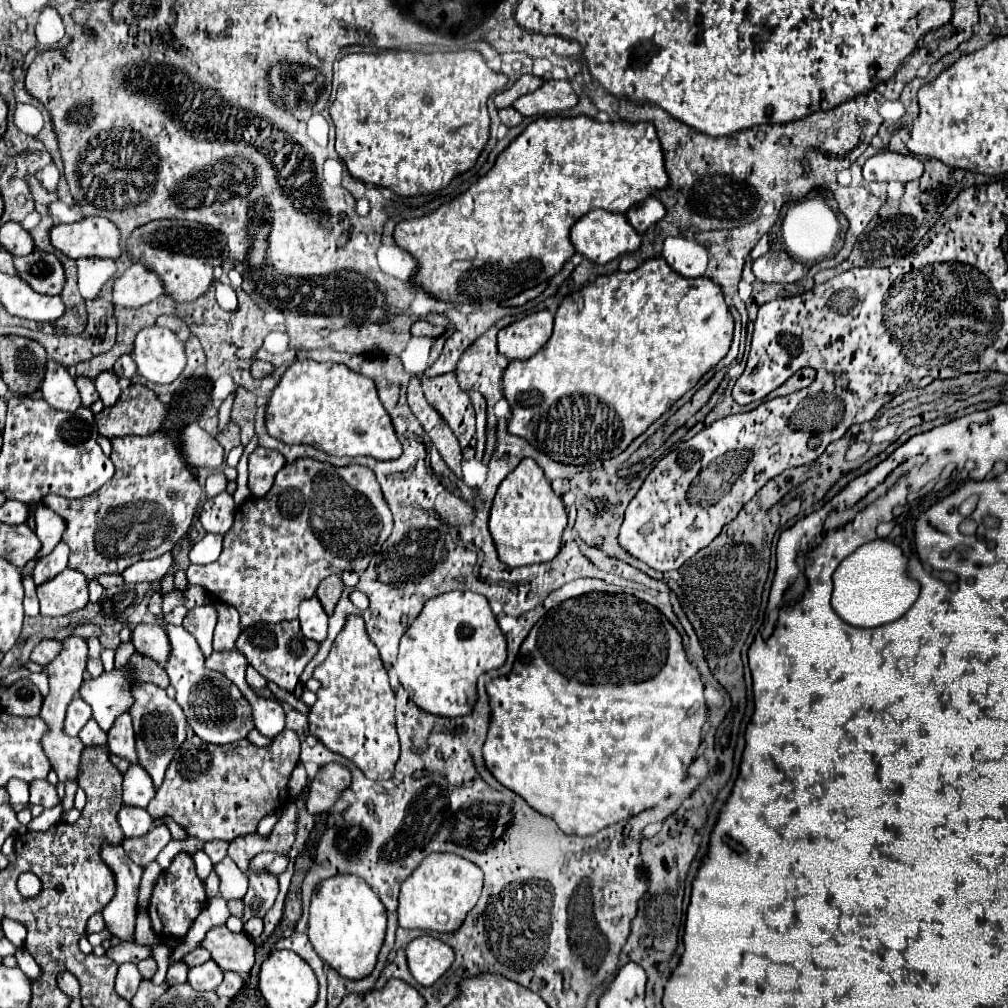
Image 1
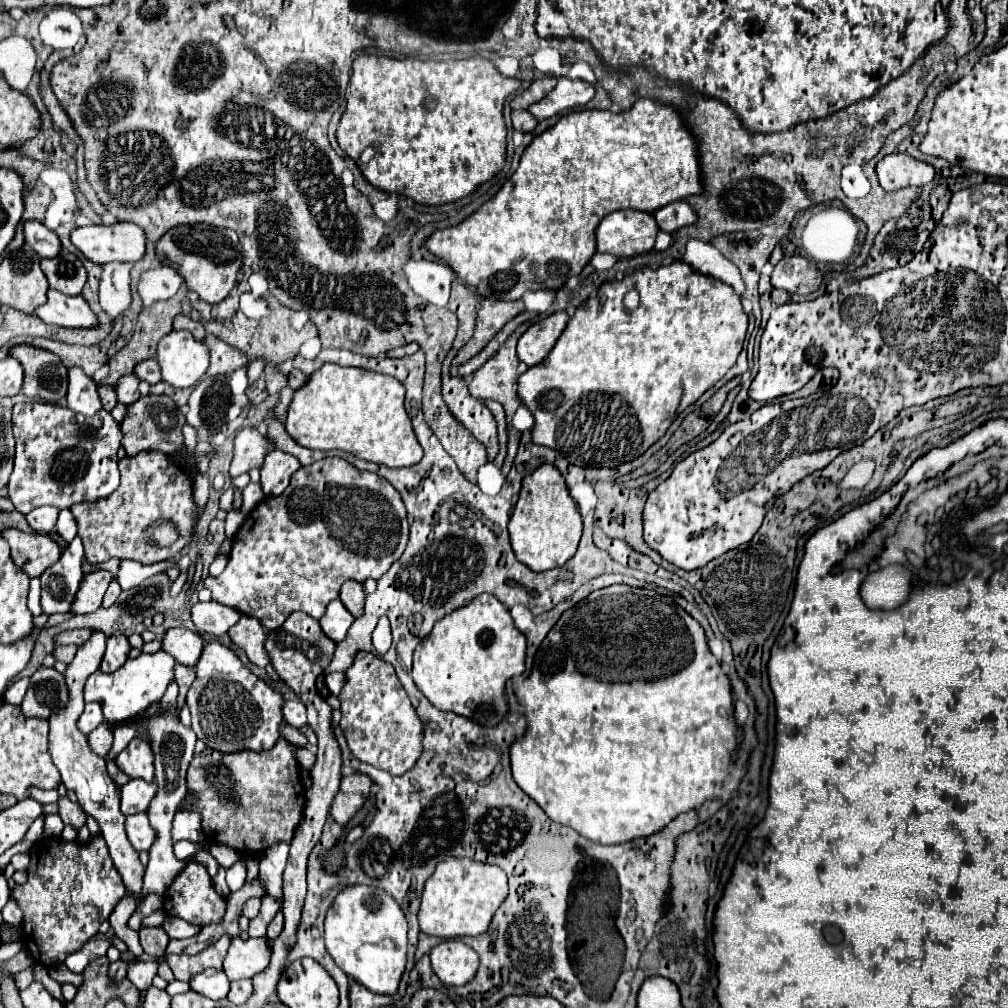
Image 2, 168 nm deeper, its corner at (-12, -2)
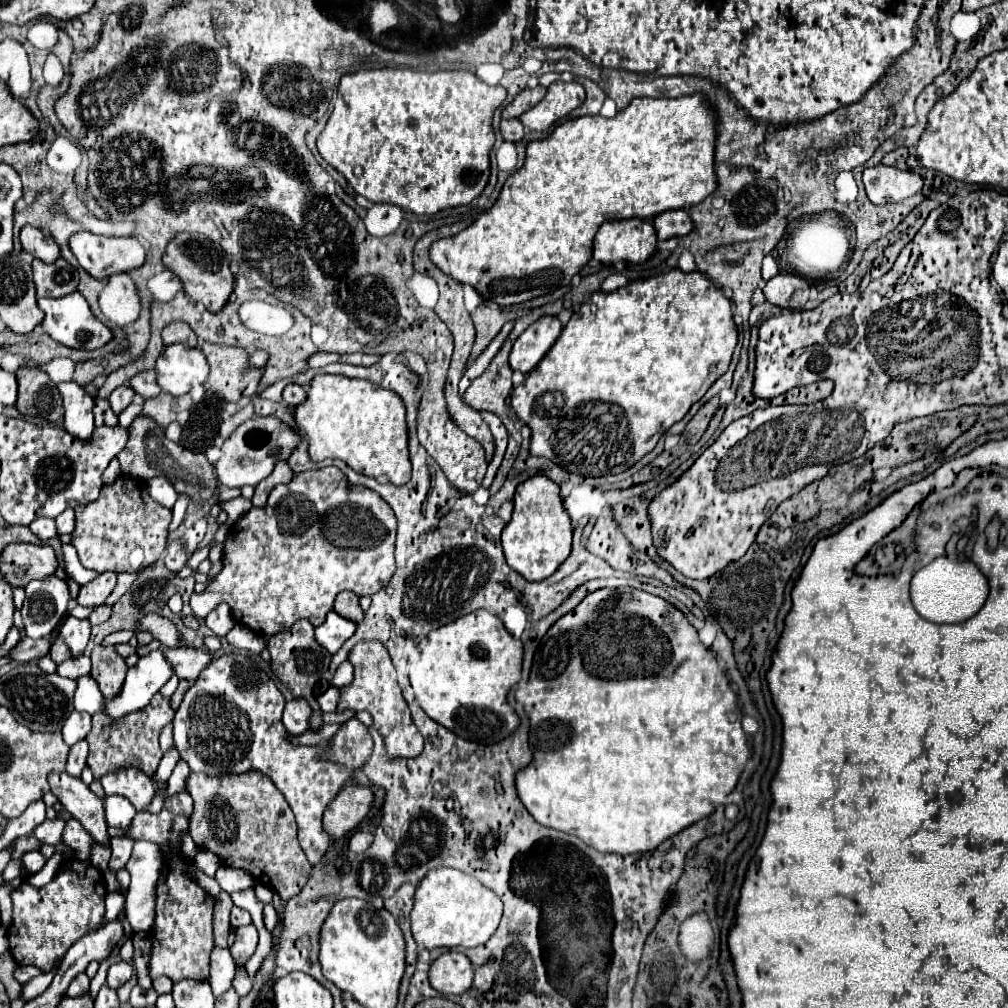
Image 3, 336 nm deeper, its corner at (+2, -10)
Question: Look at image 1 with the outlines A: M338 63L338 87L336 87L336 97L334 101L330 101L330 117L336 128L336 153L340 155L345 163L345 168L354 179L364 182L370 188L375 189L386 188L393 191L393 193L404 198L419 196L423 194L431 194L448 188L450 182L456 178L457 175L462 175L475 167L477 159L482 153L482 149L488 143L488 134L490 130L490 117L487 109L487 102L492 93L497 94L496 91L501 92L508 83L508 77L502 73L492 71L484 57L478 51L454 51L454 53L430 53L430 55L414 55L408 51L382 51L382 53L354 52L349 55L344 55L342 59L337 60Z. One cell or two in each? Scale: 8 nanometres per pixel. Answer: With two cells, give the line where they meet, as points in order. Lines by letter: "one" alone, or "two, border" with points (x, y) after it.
A: one

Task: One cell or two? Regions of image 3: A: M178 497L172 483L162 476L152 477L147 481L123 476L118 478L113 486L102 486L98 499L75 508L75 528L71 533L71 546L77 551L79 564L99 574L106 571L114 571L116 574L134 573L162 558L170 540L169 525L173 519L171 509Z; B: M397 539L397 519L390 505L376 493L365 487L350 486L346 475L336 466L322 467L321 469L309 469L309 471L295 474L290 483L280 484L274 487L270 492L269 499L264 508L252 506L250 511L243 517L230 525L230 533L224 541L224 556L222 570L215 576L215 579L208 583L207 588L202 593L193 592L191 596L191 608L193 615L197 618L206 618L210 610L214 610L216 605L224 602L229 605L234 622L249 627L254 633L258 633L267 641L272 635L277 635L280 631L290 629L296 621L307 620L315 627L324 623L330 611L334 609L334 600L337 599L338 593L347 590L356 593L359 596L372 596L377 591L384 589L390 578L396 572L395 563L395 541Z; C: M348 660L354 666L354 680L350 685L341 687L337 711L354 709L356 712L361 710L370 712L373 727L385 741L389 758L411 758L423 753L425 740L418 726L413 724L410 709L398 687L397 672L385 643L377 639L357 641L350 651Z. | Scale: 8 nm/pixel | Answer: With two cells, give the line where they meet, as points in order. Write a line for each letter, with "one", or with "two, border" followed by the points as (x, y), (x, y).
A: two, border (147, 481), (146, 489), (149, 495), (156, 502), (170, 509)
B: one
C: one

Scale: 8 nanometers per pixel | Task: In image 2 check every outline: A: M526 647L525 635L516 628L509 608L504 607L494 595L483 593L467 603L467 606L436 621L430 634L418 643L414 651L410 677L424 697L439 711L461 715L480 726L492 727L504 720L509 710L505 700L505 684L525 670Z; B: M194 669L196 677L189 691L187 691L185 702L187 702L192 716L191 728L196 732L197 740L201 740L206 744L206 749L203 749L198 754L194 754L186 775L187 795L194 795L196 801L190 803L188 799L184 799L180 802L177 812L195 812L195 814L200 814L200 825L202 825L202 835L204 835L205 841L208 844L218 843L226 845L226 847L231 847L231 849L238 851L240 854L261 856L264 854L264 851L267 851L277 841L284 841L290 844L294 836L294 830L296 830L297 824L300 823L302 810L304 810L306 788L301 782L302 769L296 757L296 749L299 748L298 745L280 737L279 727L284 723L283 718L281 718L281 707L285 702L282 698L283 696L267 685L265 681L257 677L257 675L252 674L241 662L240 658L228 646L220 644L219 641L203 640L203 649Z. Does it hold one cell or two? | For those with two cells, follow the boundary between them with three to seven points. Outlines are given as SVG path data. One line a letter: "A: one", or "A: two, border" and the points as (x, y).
A: one
B: two, border (280, 738), (267, 749), (245, 748), (224, 752), (206, 747)

